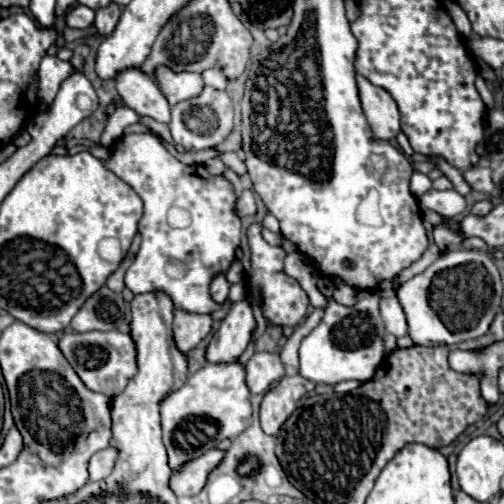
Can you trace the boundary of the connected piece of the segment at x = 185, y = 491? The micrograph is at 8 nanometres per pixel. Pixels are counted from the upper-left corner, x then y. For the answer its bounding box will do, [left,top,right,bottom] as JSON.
[170,449,220,497]

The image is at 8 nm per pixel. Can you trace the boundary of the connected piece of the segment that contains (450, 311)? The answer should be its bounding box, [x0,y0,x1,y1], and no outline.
[398,251,502,345]

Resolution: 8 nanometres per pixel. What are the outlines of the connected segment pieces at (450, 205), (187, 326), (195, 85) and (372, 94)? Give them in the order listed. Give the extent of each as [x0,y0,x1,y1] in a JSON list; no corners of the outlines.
[[418,189,466,217],[174,311,212,355],[156,69,204,105],[356,75,400,139]]

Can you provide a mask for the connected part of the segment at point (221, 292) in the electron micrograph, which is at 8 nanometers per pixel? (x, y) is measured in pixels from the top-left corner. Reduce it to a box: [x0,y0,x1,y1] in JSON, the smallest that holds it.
[210,275,230,303]

